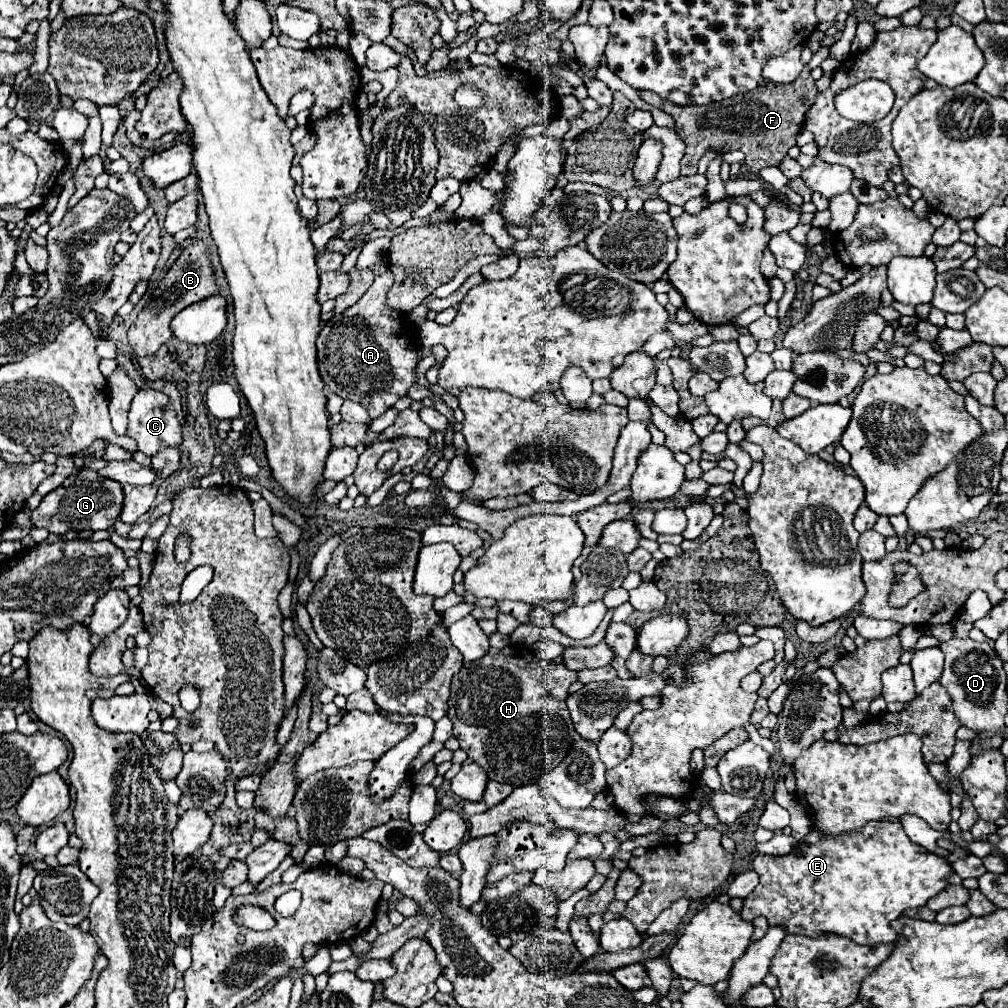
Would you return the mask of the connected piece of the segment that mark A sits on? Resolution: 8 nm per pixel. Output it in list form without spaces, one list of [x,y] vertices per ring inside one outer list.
[[[390,271],[376,277],[372,287],[356,305],[346,309],[342,315],[334,315],[322,327],[316,341],[318,371],[322,381],[328,383],[330,389],[342,399],[350,399],[366,407],[370,419],[380,417],[388,407],[406,395],[412,383],[416,383],[416,329],[404,321],[404,313],[384,305],[392,283],[394,277]]]

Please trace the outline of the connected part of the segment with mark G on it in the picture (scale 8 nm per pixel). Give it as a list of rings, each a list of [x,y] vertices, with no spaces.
[[[74,471],[58,489],[50,491],[42,503],[30,511],[32,523],[44,527],[50,533],[66,533],[70,529],[108,529],[120,515],[122,509],[122,485],[112,479],[102,479],[96,471]]]

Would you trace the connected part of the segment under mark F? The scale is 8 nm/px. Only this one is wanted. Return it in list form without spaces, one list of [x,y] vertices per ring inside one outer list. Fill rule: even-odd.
[[[804,67],[800,77],[794,83],[780,85],[766,81],[758,89],[750,93],[742,93],[724,101],[716,101],[704,107],[678,107],[674,103],[666,103],[660,95],[652,91],[640,91],[640,97],[658,107],[668,111],[676,121],[676,131],[686,143],[686,155],[682,159],[682,175],[692,175],[698,171],[698,161],[706,151],[726,153],[738,149],[746,155],[746,169],[758,173],[768,165],[780,165],[784,155],[792,145],[796,145],[796,135],[802,129],[804,115],[808,107],[814,105],[818,95],[816,83],[810,75],[810,69]]]

